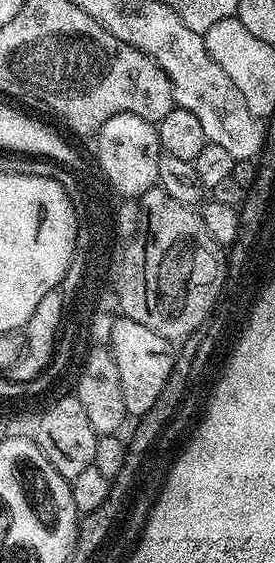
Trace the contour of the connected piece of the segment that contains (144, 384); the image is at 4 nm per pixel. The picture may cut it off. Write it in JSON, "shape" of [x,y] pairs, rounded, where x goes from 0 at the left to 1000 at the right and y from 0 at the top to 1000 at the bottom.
{"shape":[[[433,563],[404,581],[396,622],[411,627],[411,641],[425,641],[425,663],[440,663],[440,705],[455,705],[465,739],[509,741],[542,734],[633,652],[640,625],[625,604],[585,599],[585,591],[556,591],[556,584],[527,584],[527,577],[498,570]]]}

